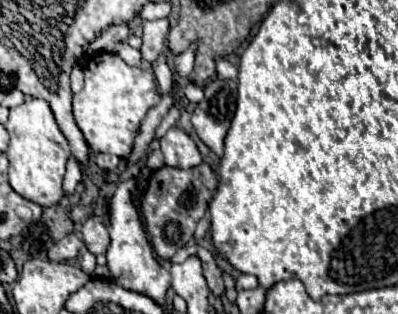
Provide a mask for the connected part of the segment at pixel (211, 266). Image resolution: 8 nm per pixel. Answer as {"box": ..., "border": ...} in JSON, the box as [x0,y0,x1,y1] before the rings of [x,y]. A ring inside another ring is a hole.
{"box":[172,243,224,297],"border":[[[192,243],[192,247],[182,247],[182,249],[176,253],[176,257],[172,257],[172,263],[184,261],[188,255],[200,257],[200,261],[202,261],[202,273],[204,273],[204,277],[206,277],[206,283],[208,283],[212,295],[220,297],[220,295],[224,293],[224,281],[222,281],[222,273],[220,273],[220,269],[218,269],[218,265],[216,265],[214,255],[212,255],[208,249]]]}

